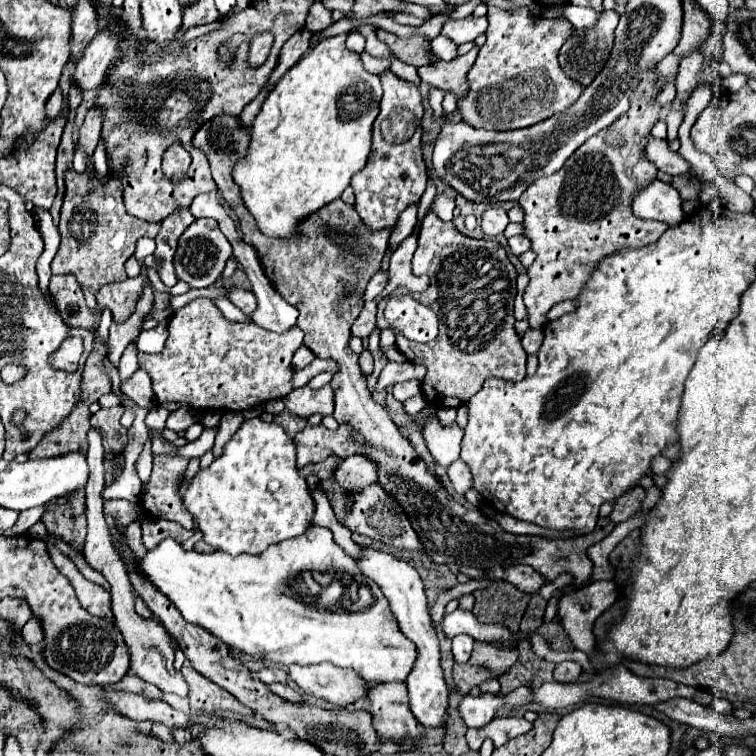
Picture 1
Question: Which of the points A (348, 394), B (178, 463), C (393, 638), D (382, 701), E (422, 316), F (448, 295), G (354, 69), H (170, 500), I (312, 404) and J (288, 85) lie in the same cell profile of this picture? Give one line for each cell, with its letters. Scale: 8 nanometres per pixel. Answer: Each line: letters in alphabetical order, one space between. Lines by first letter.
A
B H
C
D
E
F
G J
I

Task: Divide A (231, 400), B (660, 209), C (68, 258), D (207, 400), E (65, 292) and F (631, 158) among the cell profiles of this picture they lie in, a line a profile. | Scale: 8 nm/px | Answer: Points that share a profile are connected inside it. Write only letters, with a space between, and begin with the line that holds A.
A D
B
C
E
F

